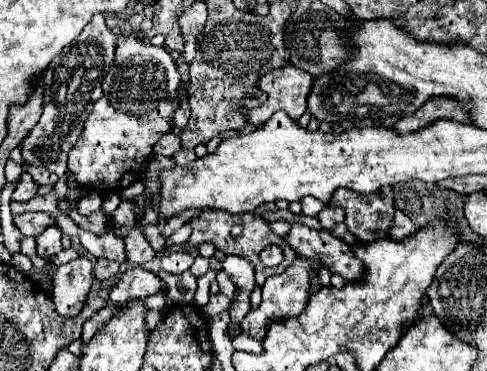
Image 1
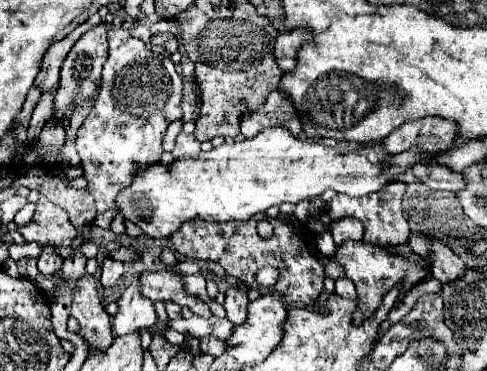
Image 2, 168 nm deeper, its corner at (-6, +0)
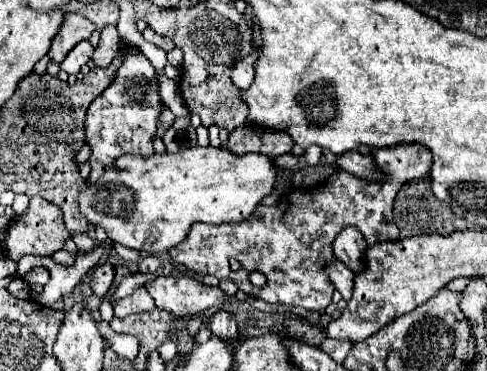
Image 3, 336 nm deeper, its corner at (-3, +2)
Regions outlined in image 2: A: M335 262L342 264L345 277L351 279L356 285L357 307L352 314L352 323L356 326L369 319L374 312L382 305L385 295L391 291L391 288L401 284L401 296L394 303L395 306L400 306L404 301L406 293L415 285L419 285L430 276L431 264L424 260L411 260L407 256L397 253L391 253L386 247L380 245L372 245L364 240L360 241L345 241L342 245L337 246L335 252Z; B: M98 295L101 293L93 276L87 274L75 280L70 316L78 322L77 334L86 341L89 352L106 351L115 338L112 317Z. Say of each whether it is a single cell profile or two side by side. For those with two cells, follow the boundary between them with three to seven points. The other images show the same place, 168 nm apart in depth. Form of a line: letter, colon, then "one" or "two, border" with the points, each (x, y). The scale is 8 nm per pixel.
A: one
B: one

